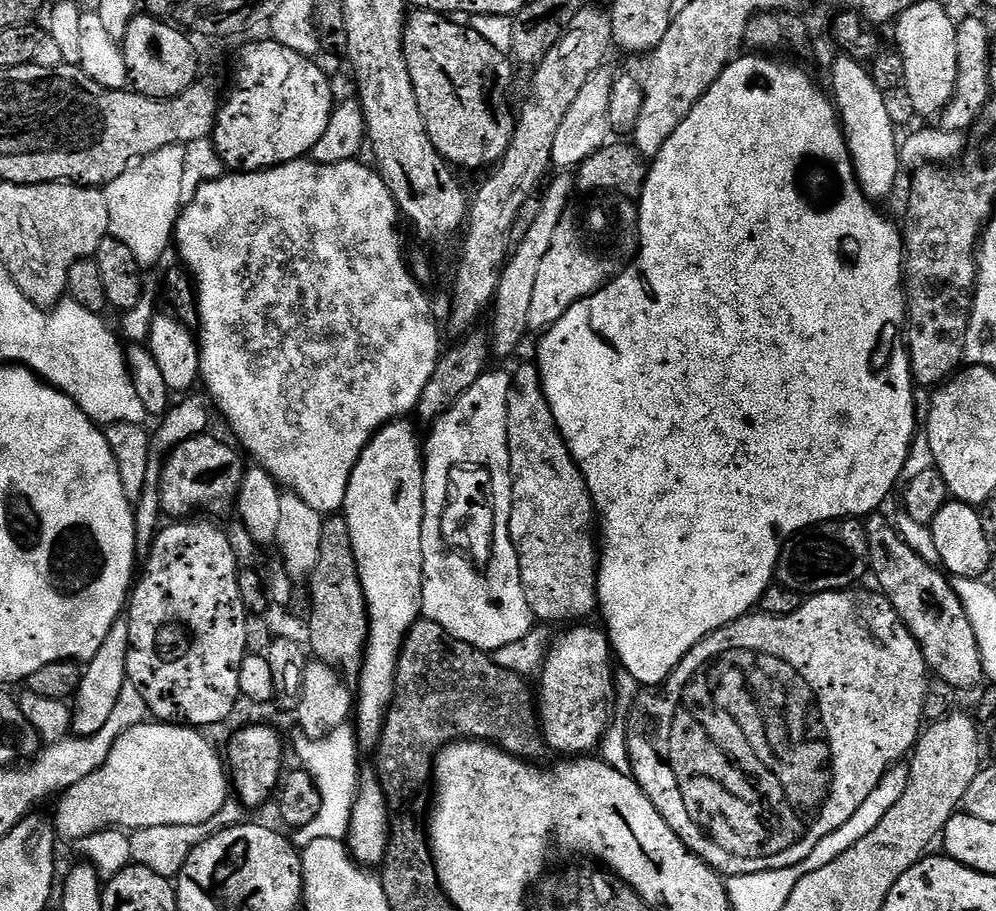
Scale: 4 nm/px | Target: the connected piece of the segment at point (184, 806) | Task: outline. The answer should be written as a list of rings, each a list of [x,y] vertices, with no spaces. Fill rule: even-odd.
[[[145,722],[143,724],[139,724],[138,726],[134,726],[130,730],[126,730],[126,734],[122,734],[122,738],[118,738],[118,742],[114,742],[114,746],[110,750],[110,754],[108,755],[108,760],[99,768],[94,774],[90,774],[86,778],[82,778],[82,782],[78,782],[77,784],[69,784],[67,788],[64,789],[62,795],[55,801],[56,804],[56,816],[54,815],[54,827],[59,833],[61,837],[64,836],[68,840],[72,840],[72,842],[78,842],[82,838],[86,838],[90,834],[94,834],[95,832],[104,832],[108,828],[119,828],[121,830],[135,830],[137,828],[149,828],[150,826],[194,826],[195,824],[207,824],[211,825],[213,821],[215,821],[217,814],[222,810],[222,806],[226,803],[229,803],[230,800],[230,776],[226,771],[225,761],[222,759],[220,761],[220,756],[216,753],[216,748],[211,744],[210,741],[207,740],[205,733],[203,731],[187,727],[183,724],[165,724],[163,722]]]

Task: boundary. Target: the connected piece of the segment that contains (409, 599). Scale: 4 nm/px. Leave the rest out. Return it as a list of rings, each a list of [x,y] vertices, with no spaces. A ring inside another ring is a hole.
[[[401,418],[379,428],[372,441],[361,450],[358,462],[350,474],[350,482],[342,515],[350,526],[350,540],[354,542],[354,558],[358,562],[358,574],[368,607],[368,642],[364,650],[364,662],[359,665],[360,692],[354,696],[354,727],[359,747],[375,749],[380,743],[384,729],[384,719],[388,717],[388,707],[396,696],[396,671],[400,652],[408,632],[421,619],[422,586],[424,567],[422,566],[422,518],[424,517],[424,452],[422,436],[416,433],[412,424]]]

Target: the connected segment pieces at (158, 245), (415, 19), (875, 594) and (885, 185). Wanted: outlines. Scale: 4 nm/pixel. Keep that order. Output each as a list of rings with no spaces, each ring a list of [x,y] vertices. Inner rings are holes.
[[[211,139],[166,146],[143,157],[103,189],[110,214],[109,233],[134,250],[134,258],[141,269],[154,267],[167,254],[168,247],[173,247],[176,220],[182,205],[194,202],[198,190],[206,182],[214,182],[225,174],[226,165]]]
[[[416,10],[411,13],[404,21],[404,53],[406,54],[406,66],[410,70],[410,82],[414,82],[414,98],[418,98],[418,110],[422,110],[422,118],[426,122],[426,134],[430,134],[430,142],[434,142],[434,146],[438,150],[438,154],[442,154],[444,159],[448,161],[449,164],[455,166],[457,169],[460,168],[488,168],[491,169],[493,166],[499,164],[500,160],[506,154],[506,150],[510,146],[510,142],[514,138],[514,130],[516,129],[516,117],[517,113],[514,111],[514,104],[512,108],[512,100],[508,95],[512,92],[512,68],[514,69],[514,64],[507,55],[504,55],[501,50],[496,50],[490,42],[486,42],[484,38],[474,31],[467,23],[455,24],[453,17],[451,15],[442,12],[429,12],[427,10]]]
[[[879,591],[823,592],[809,596],[800,609],[789,616],[765,616],[749,614],[741,616],[733,624],[710,633],[698,646],[694,646],[678,662],[676,669],[668,675],[662,687],[653,696],[641,695],[637,699],[628,721],[628,745],[632,762],[632,779],[636,785],[654,802],[658,814],[678,834],[698,858],[705,860],[721,877],[745,876],[770,870],[782,870],[802,862],[834,830],[841,828],[854,810],[870,798],[874,786],[888,769],[901,763],[916,746],[922,731],[924,711],[922,702],[926,698],[930,673],[922,658],[918,642],[906,630],[898,618],[894,606]]]
[[[840,54],[832,64],[830,96],[835,103],[840,126],[844,129],[844,140],[852,156],[852,168],[856,171],[856,183],[869,200],[880,202],[883,196],[891,194],[892,183],[902,172],[895,144],[897,125],[892,123],[890,113],[882,103],[882,94],[878,94],[878,86],[874,86],[871,71],[847,54]]]

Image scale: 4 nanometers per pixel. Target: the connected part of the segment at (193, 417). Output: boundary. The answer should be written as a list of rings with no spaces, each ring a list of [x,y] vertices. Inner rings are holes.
[[[197,394],[187,395],[180,403],[175,403],[172,408],[163,415],[162,424],[151,433],[149,440],[150,446],[150,461],[147,466],[146,482],[143,484],[143,490],[138,494],[134,511],[135,511],[135,526],[136,526],[136,545],[137,549],[142,552],[149,551],[152,543],[155,540],[156,533],[159,532],[163,517],[163,504],[161,502],[161,474],[164,472],[164,461],[168,459],[169,453],[184,441],[188,441],[192,437],[203,435],[209,428],[210,422],[210,406],[207,399]]]

